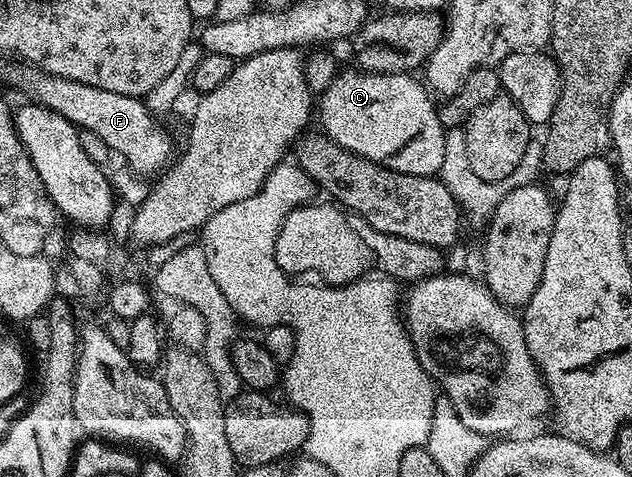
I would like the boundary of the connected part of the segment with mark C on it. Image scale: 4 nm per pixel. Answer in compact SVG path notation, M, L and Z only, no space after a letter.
M357 67L352 68L342 68L331 87L327 87L324 93L320 94L321 121L325 124L323 129L328 137L342 145L348 153L357 153L368 161L389 163L392 162L389 161L392 157L397 157L395 167L400 173L410 173L416 177L440 174L447 129L439 116L439 109L433 106L434 98L430 90L418 78L417 82L412 72L372 73Z

